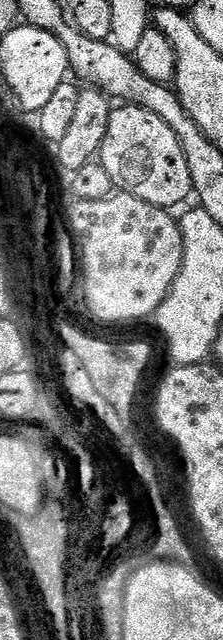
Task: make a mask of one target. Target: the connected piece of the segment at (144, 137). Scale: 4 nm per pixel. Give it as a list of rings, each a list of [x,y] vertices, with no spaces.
[[[119,104],[112,109],[98,161],[102,162],[105,172],[109,172],[115,187],[124,194],[137,196],[137,200],[176,208],[182,207],[187,197],[192,197],[189,164],[173,128],[169,128],[161,116],[140,106]]]

